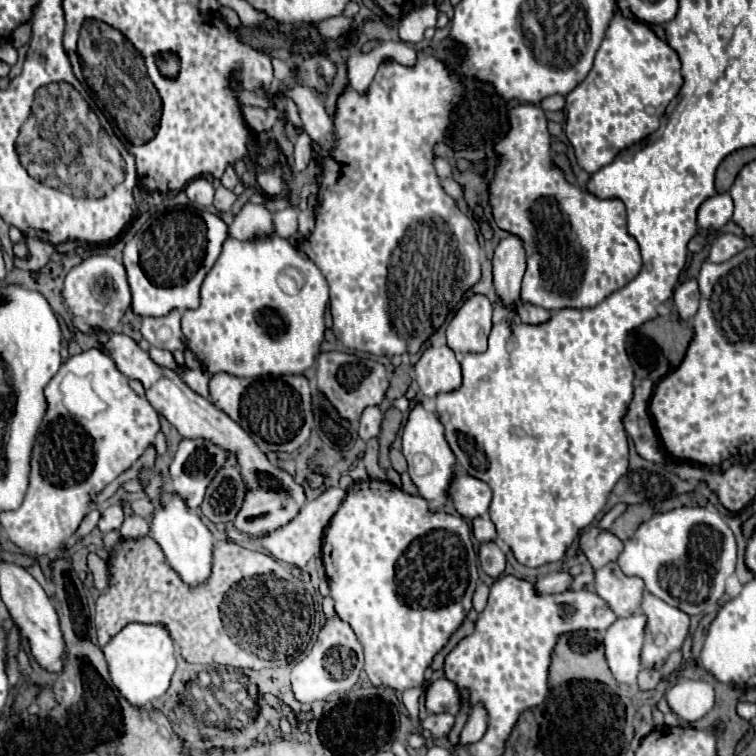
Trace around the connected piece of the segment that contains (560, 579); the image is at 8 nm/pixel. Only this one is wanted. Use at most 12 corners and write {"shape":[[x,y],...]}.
{"shape":[[552,572],[536,582],[536,594],[566,592],[572,576]]}

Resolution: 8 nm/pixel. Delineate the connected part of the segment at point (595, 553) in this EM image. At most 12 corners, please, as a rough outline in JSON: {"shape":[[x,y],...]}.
{"shape":[[600,532],[584,552],[592,568],[614,562],[622,542],[610,532]]}

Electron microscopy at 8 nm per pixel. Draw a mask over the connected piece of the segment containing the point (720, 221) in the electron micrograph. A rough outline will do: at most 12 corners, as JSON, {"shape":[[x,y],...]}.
{"shape":[[728,192],[708,198],[698,210],[702,230],[720,230],[732,220]]}

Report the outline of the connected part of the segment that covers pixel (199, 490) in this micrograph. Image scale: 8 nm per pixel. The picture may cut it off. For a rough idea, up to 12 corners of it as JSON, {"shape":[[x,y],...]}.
{"shape":[[184,438],[170,464],[172,492],[196,510],[230,452]]}

